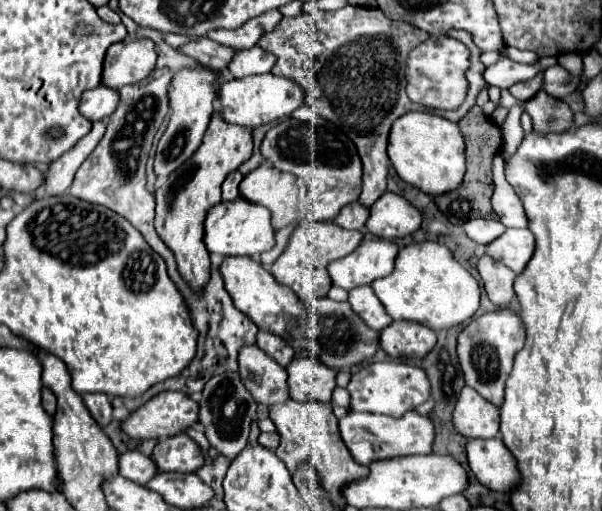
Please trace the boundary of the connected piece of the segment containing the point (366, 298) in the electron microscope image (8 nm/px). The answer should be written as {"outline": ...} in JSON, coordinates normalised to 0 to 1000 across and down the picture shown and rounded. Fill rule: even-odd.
{"outline":[[[596,560],[590,568],[580,571],[580,595],[586,603],[586,611],[620,646],[636,646],[640,638],[646,638],[653,626],[646,622],[646,614],[640,611],[636,595],[630,591],[630,583],[623,579],[623,571],[616,568],[616,560]]]}

